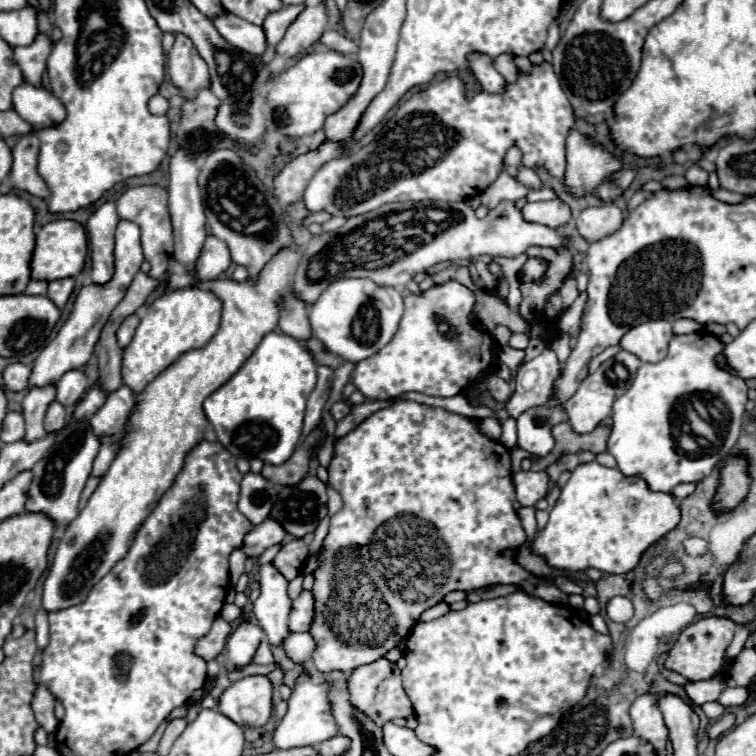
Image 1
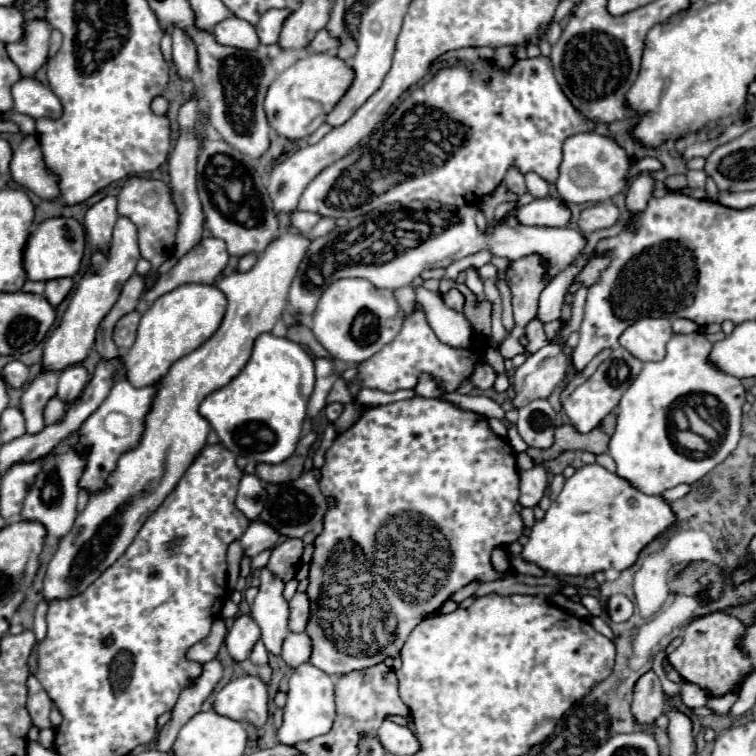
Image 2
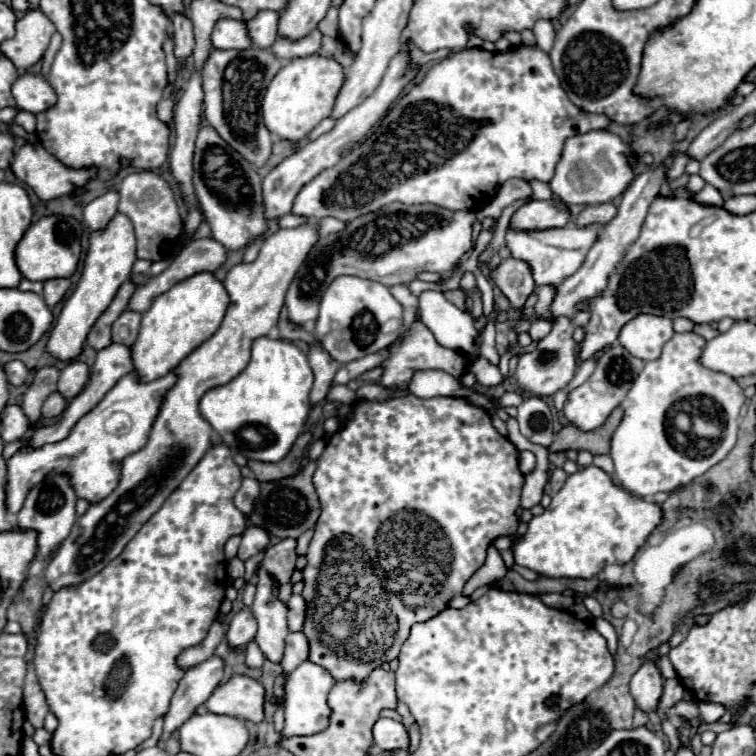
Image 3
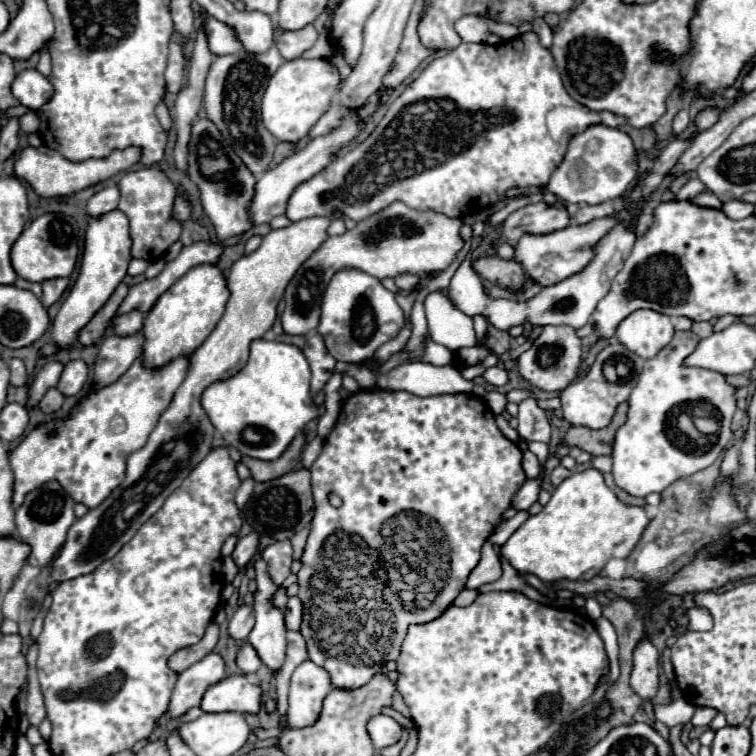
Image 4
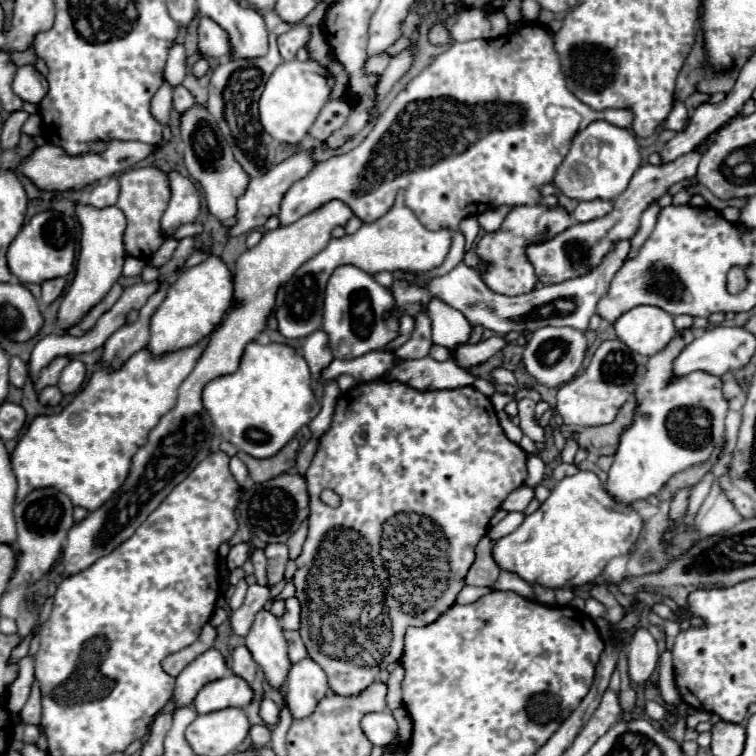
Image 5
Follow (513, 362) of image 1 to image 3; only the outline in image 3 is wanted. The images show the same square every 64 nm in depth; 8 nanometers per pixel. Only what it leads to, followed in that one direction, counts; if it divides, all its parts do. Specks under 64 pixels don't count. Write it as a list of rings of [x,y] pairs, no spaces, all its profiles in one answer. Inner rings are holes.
[[[506,258],[502,260],[494,270],[492,278],[496,286],[504,292],[504,296],[510,300],[512,308],[522,312],[526,306],[526,300],[534,294],[536,282],[532,280],[532,270],[524,260]]]

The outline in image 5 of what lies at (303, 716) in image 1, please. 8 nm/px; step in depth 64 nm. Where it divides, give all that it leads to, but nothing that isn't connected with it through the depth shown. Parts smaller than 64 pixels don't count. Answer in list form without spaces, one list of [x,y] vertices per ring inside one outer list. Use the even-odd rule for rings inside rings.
[[[304,658],[292,664],[288,672],[288,708],[294,720],[302,720],[316,710],[316,704],[328,694],[328,680],[324,670],[312,660]]]

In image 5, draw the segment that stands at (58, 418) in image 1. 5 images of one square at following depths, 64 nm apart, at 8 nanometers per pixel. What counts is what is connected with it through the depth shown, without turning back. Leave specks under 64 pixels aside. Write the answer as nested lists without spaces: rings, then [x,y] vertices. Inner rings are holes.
[[[48,386],[38,394],[38,400],[42,406],[58,406],[62,400],[62,392],[56,386]]]

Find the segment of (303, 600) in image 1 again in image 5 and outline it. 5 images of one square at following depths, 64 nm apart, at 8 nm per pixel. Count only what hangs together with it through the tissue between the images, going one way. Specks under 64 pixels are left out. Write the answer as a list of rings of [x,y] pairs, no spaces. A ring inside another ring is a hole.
[[[296,598],[286,600],[286,612],[280,618],[284,630],[298,630],[300,628],[300,602]]]

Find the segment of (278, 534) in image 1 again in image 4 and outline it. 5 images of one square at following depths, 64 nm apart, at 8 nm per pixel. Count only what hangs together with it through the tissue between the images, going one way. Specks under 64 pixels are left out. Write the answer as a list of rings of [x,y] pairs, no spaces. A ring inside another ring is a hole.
[[[250,532],[248,536],[242,536],[232,552],[234,562],[244,568],[256,554],[258,554],[258,546],[260,546],[260,534],[258,532]]]

